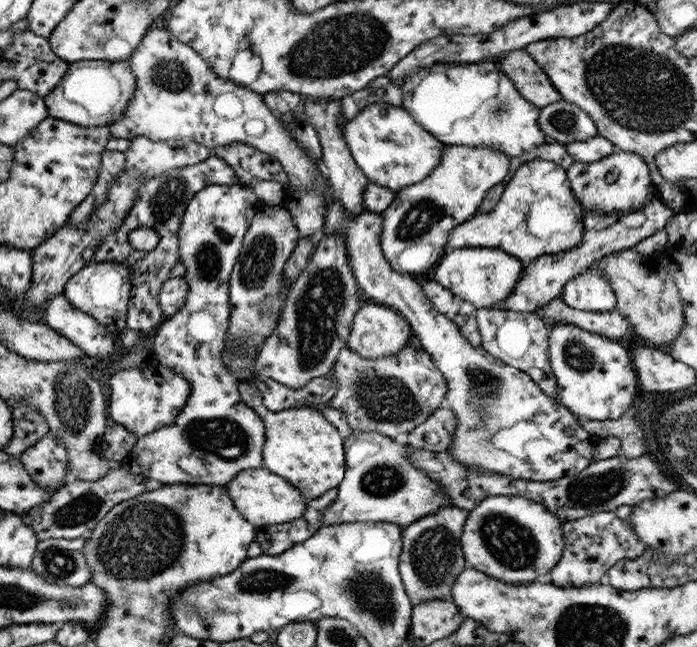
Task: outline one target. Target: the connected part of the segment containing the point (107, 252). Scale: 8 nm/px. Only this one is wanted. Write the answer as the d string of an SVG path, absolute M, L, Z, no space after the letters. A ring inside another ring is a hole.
M208 156L200 163L192 164L186 167L169 169L149 177L144 180L136 190L136 197L132 202L132 207L125 213L120 225L114 230L111 236L107 235L100 240L99 246L94 248L96 262L125 262L125 266L130 264L132 271L129 272L129 300L127 300L127 310L125 313L125 325L133 331L141 332L147 335L151 335L157 326L165 320L165 316L162 313L161 307L157 304L157 293L161 289L161 285L165 283L165 280L169 279L169 271L173 265L178 262L179 259L179 247L178 247L178 230L182 211L186 204L193 198L195 193L198 193L202 188L209 185L237 185L247 186L246 178L242 175L242 178L237 178L236 174L226 166L226 164L215 156ZM139 226L147 226L155 228L158 233L158 241L156 245L149 252L134 250L128 245L126 236L128 232L135 230Z

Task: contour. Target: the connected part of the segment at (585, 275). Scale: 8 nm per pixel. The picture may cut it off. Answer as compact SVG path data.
M589 267L565 282L559 298L575 310L607 312L616 308L615 296L607 278Z

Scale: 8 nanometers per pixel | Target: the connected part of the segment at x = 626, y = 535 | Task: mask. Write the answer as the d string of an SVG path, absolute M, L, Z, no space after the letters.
M599 511L563 522L561 530L563 552L559 562L549 571L550 583L561 588L600 582L612 564L621 559L637 558L644 551L633 529L625 524L625 520L616 517L614 511Z

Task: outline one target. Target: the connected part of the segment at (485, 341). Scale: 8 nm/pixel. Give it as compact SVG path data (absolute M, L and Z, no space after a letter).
M493 307L476 309L474 318L481 336L480 347L503 364L525 372L545 396L561 405L561 400L557 398L558 386L548 363L548 337L544 322L531 312Z

